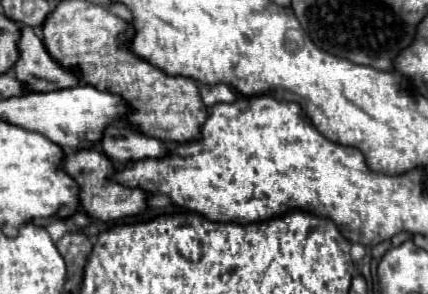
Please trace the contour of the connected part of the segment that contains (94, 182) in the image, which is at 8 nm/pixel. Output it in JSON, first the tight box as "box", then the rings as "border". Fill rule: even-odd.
{"box":[63,149,149,221],"border":[[[81,149],[75,155],[67,155],[63,161],[63,169],[75,177],[75,181],[81,187],[81,203],[85,207],[85,211],[101,221],[115,221],[115,219],[123,219],[123,217],[133,217],[139,215],[147,209],[147,199],[149,193],[131,187],[125,187],[117,181],[113,181],[113,173],[117,171],[113,161],[99,149]]]}

